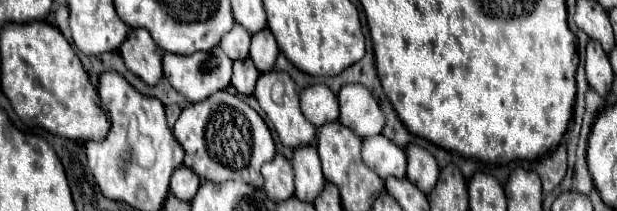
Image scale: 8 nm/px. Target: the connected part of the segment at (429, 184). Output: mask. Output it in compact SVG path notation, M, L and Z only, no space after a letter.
M407 145L405 155L407 155L407 179L413 185L417 185L425 195L429 195L439 177L439 165L435 157L419 145Z

